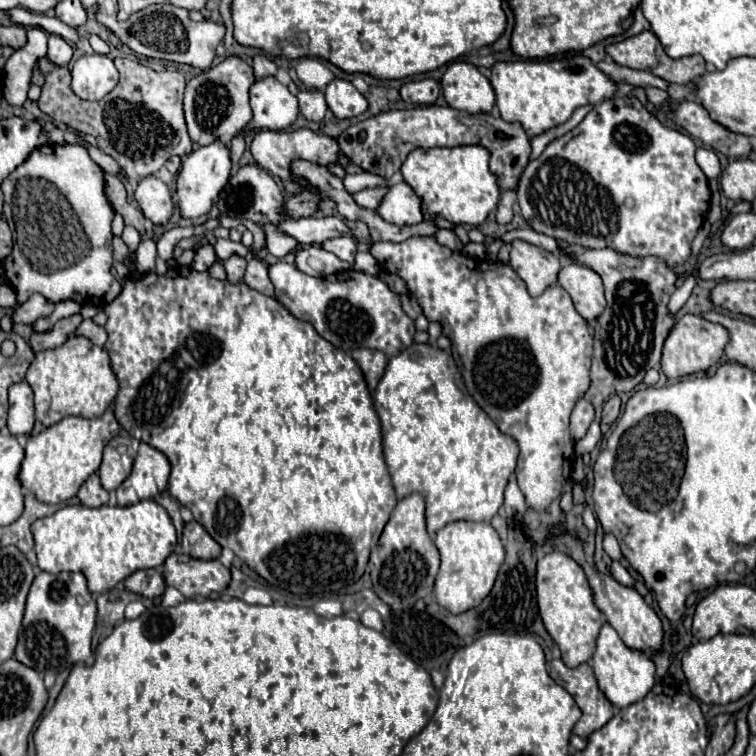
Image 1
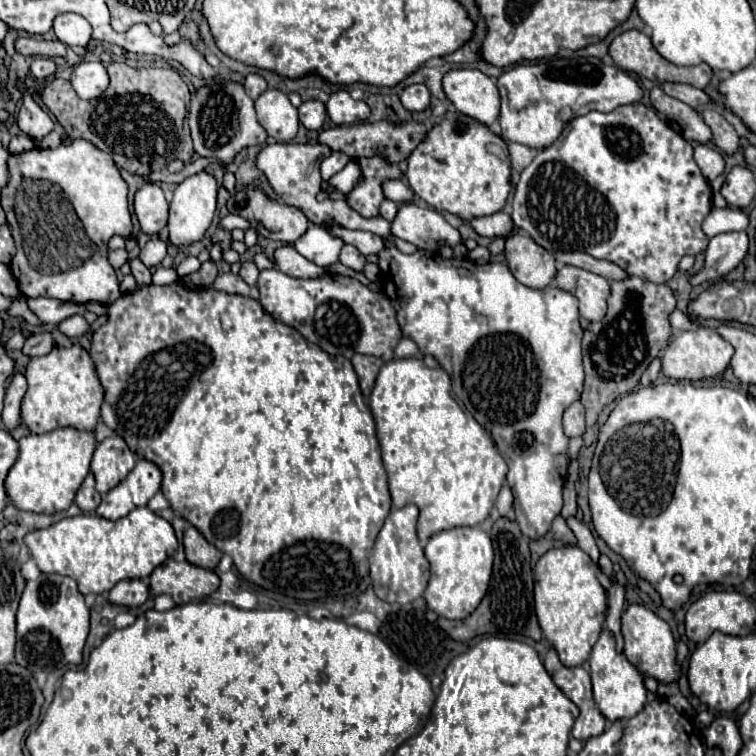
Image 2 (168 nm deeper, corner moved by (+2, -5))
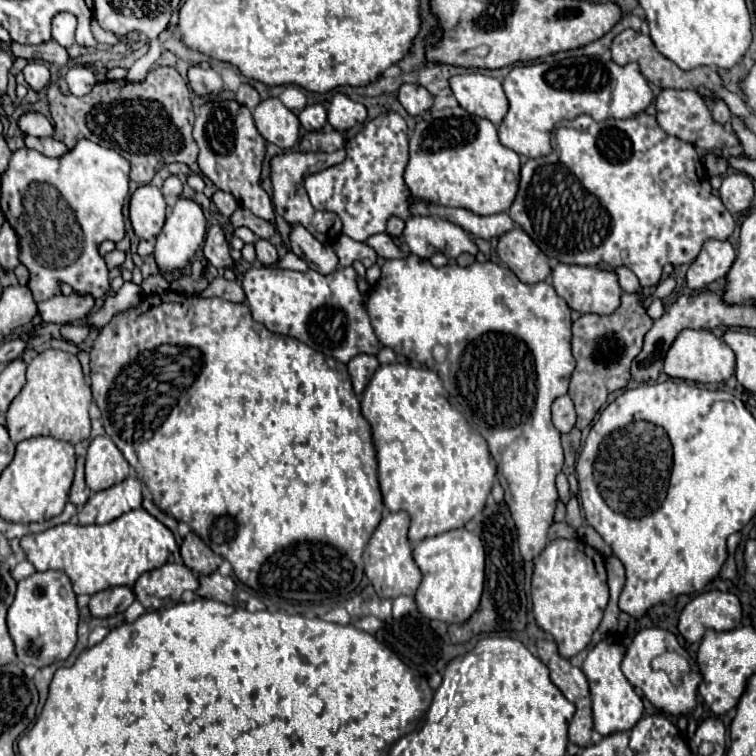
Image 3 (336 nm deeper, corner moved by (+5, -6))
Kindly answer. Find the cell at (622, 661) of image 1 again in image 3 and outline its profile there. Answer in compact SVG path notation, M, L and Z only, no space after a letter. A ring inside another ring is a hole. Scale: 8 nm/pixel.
M606 636L602 642L598 642L586 656L584 660L584 674L590 684L590 694L592 694L592 712L594 712L594 730L600 732L602 736L630 730L644 712L642 698L636 694L636 690L630 686L626 676L620 670L620 662L626 654L626 640L620 636Z

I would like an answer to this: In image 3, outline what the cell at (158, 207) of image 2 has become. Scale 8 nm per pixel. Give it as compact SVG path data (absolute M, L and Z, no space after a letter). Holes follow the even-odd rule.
M152 184L140 186L130 200L130 222L138 238L152 240L164 226L166 202L160 188Z

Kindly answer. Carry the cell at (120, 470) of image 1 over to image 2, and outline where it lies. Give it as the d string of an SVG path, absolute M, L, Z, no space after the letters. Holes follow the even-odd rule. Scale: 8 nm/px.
M109 437L103 443L99 443L91 461L91 471L95 475L97 491L101 495L109 493L117 483L121 483L121 479L129 471L129 467L123 461L123 451L119 447L121 441L115 439L117 437Z

